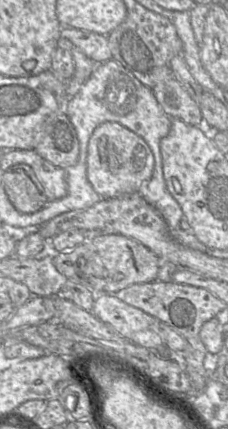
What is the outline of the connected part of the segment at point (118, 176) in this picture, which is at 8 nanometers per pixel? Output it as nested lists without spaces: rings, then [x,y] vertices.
[[[103,122],[90,136],[86,158],[87,179],[102,199],[137,193],[141,184],[149,180],[154,169],[154,157],[144,139],[117,122]]]

